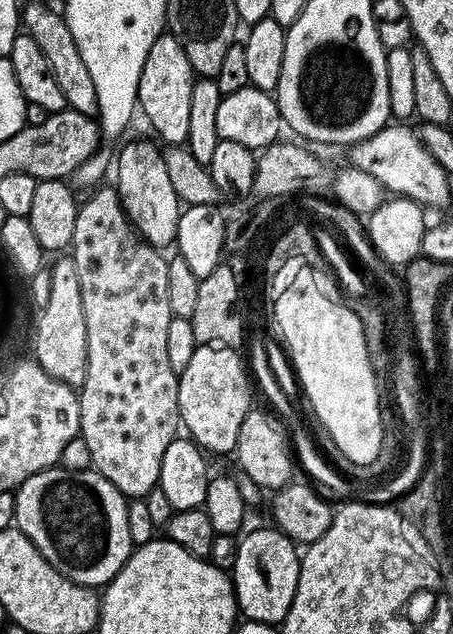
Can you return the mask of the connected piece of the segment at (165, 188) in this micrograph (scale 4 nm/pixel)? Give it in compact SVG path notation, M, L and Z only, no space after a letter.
M156 141L153 142L129 142L115 154L115 189L121 197L125 215L142 238L147 239L152 246L166 248L172 247L177 241L177 221L183 203L171 184L171 176L167 176L162 147Z

